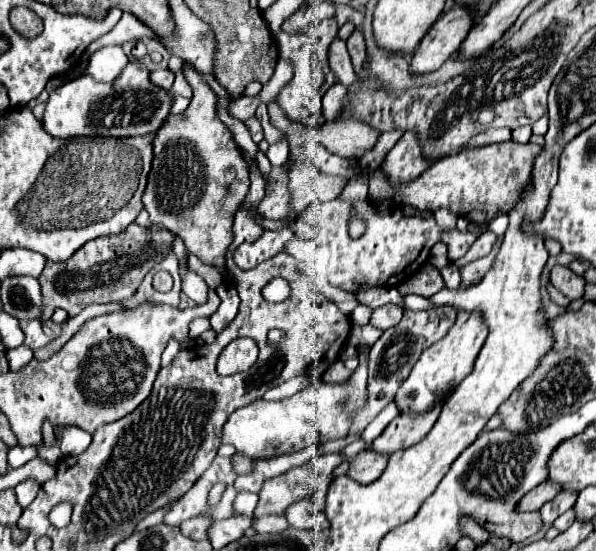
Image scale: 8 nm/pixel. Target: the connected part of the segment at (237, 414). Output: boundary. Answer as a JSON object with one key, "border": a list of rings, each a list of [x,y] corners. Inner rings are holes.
{"border":[[[369,345],[357,347],[358,354],[362,354],[362,358],[359,358],[361,360],[359,361],[359,367],[355,369],[355,373],[351,375],[351,379],[347,383],[329,385],[329,383],[319,381],[319,383],[311,383],[309,387],[295,393],[293,397],[287,397],[287,399],[281,399],[281,401],[263,401],[263,399],[259,399],[251,405],[245,405],[245,407],[233,411],[231,417],[227,419],[227,423],[223,425],[221,441],[233,445],[237,449],[237,453],[243,453],[251,459],[267,459],[267,457],[277,457],[277,455],[285,455],[285,453],[295,453],[295,451],[299,451],[307,445],[313,445],[313,443],[317,443],[317,435],[321,437],[321,443],[331,441],[331,439],[347,437],[353,413],[359,411],[367,401],[367,363],[370,349],[371,346]],[[341,399],[347,399],[343,409],[339,405]]]}

